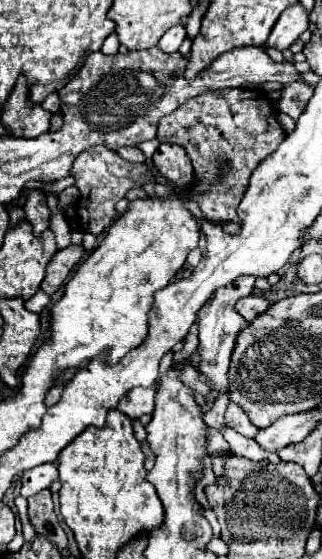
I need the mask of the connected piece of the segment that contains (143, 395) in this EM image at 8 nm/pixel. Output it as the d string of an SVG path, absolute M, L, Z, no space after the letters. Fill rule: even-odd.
M135 388L131 392L127 392L127 396L123 396L123 400L119 400L117 410L123 412L125 416L129 416L131 420L141 418L143 414L151 414L153 412L153 404L155 402L155 390L153 388Z

